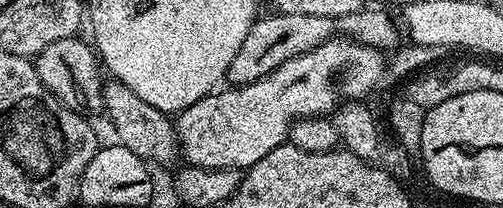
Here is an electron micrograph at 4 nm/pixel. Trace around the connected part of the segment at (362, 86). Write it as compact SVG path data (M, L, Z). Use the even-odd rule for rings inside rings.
M328 39L318 49L278 65L278 69L258 81L229 86L229 91L217 90L179 112L176 134L180 141L180 155L188 158L187 162L194 167L253 167L262 161L262 157L266 157L266 153L270 153L270 149L281 147L286 142L288 131L296 120L328 117L345 101L363 100L364 94L374 90L385 75L386 55L383 50L359 43L357 39Z

